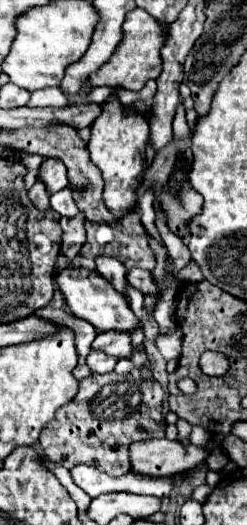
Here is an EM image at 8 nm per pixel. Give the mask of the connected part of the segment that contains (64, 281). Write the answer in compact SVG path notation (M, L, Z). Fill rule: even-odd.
M74 267L74 269L64 269L58 273L56 283L60 291L64 293L64 299L70 307L70 311L88 323L92 323L98 331L134 331L140 321L132 313L128 299L118 293L98 271L90 271L84 267Z

